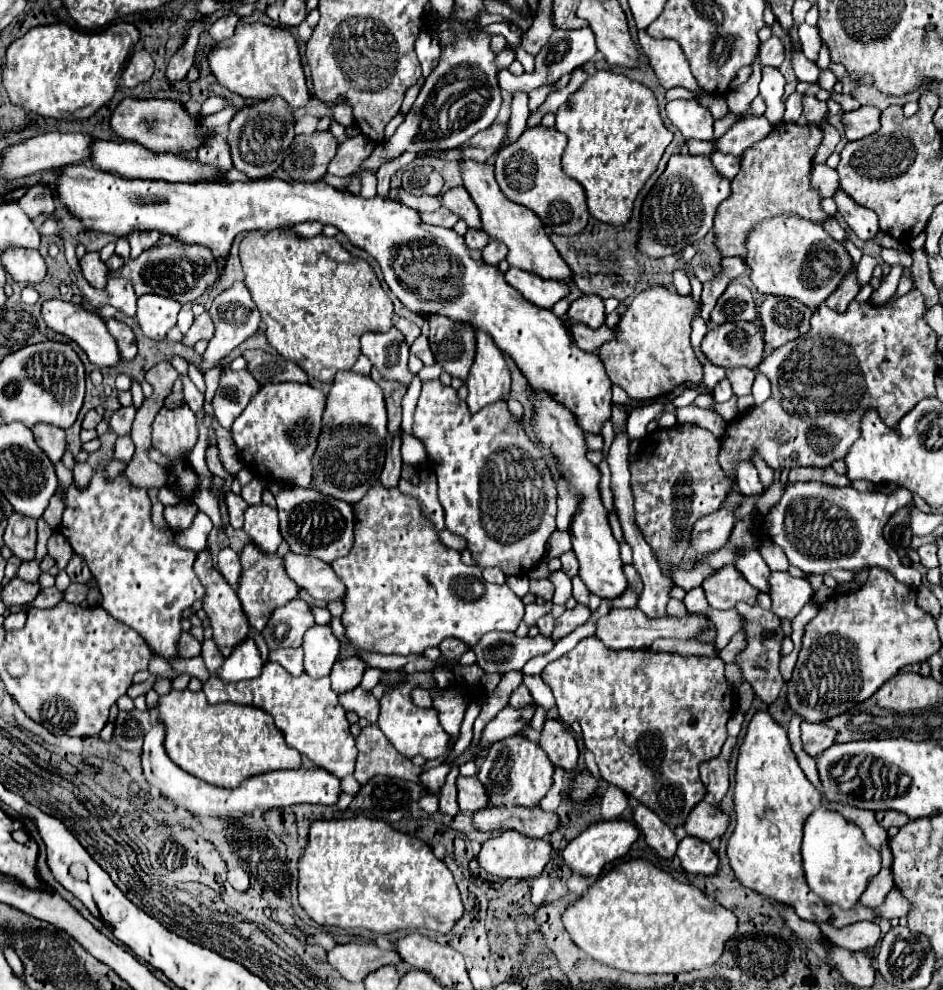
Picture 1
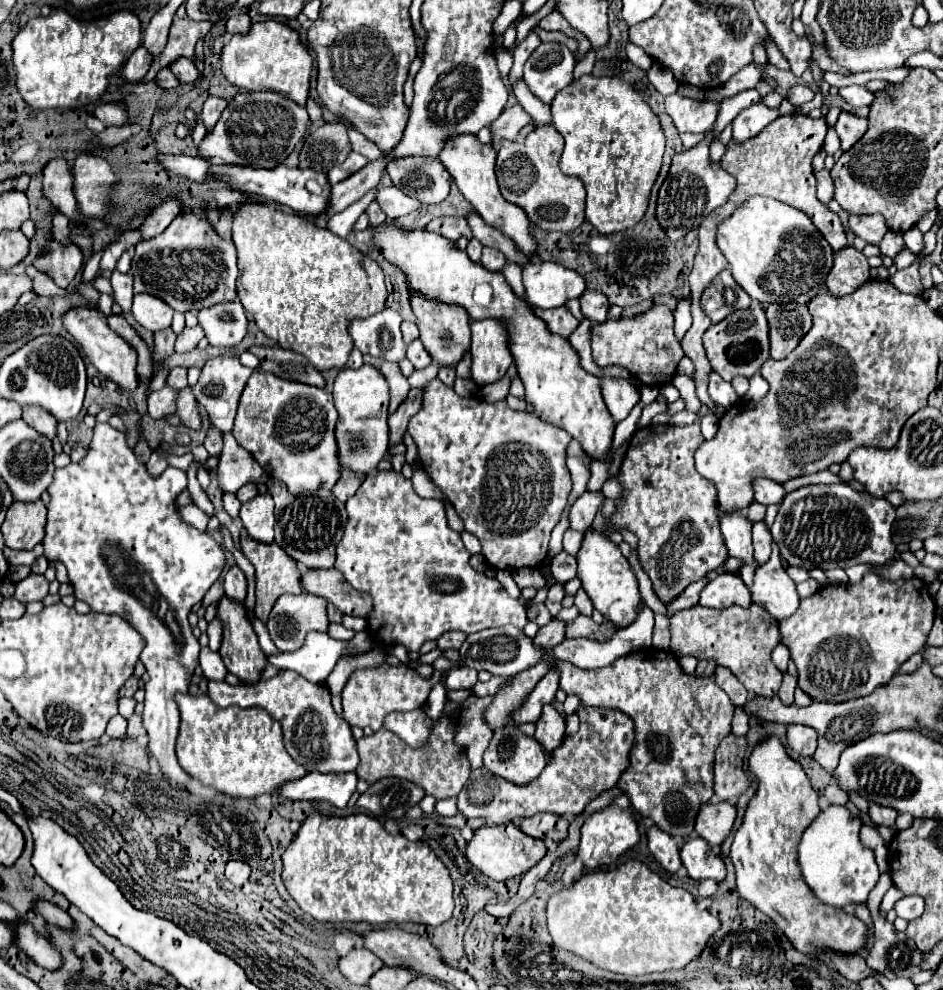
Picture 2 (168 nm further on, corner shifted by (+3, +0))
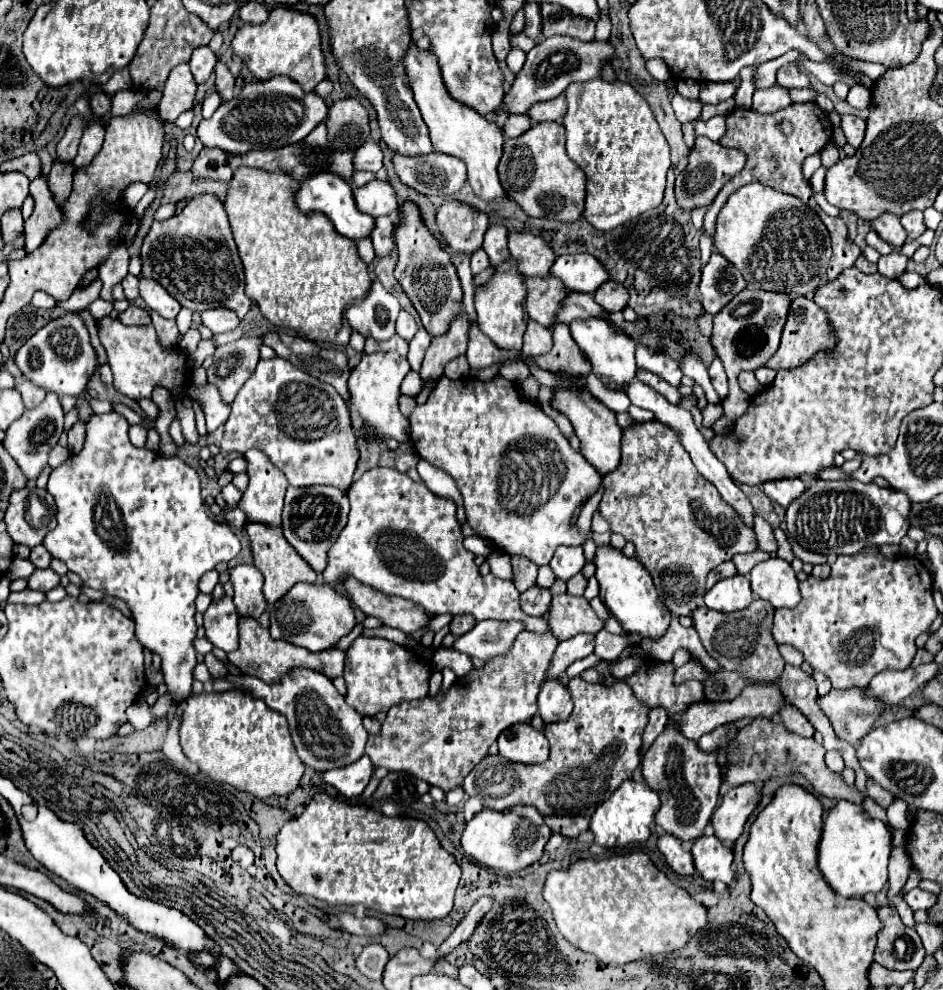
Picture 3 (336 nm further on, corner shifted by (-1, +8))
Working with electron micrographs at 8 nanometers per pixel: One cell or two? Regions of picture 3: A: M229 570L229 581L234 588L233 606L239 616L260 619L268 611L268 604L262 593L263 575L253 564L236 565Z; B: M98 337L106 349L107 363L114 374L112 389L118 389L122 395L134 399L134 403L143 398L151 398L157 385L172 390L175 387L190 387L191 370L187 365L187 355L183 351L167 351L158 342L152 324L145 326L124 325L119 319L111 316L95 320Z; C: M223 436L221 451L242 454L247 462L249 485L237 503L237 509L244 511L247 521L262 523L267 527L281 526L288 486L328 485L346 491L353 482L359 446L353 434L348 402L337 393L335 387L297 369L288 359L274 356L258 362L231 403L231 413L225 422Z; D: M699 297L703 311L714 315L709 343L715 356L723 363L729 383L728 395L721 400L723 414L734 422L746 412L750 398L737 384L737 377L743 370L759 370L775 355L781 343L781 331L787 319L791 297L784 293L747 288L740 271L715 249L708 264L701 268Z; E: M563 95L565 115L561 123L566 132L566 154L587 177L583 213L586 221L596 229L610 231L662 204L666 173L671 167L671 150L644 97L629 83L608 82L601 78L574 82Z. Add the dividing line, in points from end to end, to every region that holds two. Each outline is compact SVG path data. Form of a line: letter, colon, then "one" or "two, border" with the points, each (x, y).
A: one
B: one
C: two, border (242, 454), (254, 447), (260, 450), (285, 476), (289, 485)
D: two, border (747, 288), (736, 294), (714, 315)
E: one

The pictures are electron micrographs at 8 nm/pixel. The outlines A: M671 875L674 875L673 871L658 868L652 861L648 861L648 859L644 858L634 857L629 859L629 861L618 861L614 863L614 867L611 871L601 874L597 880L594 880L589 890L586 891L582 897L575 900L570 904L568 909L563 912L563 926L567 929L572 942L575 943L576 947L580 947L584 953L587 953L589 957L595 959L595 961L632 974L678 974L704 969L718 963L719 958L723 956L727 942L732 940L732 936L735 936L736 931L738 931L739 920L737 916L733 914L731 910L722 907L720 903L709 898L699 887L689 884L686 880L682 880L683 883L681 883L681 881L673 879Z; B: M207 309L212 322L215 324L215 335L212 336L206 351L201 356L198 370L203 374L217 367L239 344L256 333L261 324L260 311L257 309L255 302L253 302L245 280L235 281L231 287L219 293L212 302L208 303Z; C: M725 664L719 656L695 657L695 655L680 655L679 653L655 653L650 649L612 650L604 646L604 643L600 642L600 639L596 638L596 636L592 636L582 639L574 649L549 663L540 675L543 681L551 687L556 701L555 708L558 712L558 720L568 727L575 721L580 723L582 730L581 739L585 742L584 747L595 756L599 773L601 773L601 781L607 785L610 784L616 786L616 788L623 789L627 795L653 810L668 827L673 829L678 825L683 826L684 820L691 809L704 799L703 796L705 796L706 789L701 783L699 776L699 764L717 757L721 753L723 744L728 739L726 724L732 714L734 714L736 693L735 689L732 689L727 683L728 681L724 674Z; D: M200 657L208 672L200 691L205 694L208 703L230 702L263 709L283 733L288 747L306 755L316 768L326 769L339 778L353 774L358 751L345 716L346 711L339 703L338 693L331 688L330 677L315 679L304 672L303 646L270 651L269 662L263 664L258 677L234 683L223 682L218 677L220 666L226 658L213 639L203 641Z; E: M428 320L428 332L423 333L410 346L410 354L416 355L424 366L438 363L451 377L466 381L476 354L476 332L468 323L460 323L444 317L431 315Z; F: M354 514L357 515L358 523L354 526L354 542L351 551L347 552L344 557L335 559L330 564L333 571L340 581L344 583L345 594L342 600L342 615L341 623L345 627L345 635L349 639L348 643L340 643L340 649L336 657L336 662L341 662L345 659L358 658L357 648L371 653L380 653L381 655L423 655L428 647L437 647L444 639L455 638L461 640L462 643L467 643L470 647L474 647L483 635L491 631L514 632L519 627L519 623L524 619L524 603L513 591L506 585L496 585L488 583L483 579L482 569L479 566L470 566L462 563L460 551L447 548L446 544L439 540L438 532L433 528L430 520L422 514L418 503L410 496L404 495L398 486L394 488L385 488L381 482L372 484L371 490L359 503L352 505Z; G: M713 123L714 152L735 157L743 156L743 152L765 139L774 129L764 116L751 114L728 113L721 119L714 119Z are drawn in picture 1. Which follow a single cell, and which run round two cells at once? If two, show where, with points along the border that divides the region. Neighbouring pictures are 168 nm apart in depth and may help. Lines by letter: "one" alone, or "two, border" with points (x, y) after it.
A: one
B: one
C: one
D: two, border (269, 662), (276, 661), (293, 675), (301, 674), (303, 671)
E: two, border (427, 333), (430, 351), (437, 362)
F: one
G: two, border (744, 117), (736, 121), (721, 136), (713, 140)

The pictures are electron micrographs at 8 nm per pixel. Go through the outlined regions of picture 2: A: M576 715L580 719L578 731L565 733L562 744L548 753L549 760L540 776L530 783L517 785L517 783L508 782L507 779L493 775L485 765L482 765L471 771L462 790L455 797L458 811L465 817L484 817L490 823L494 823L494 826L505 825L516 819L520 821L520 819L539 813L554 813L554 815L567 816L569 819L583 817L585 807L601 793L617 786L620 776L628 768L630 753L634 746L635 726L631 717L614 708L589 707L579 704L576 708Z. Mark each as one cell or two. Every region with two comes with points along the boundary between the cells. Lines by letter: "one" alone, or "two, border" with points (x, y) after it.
A: one

